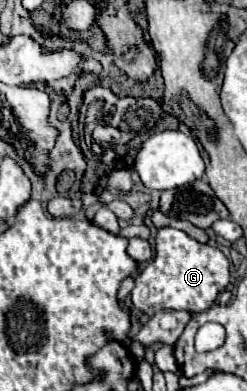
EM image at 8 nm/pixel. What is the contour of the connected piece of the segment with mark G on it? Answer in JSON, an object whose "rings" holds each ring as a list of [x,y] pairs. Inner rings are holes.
{"rings":[[[160,229],[152,263],[134,279],[136,285],[130,293],[132,303],[148,317],[162,309],[182,309],[188,313],[206,311],[230,283],[228,267],[230,261],[220,249],[202,245],[178,229]]]}

